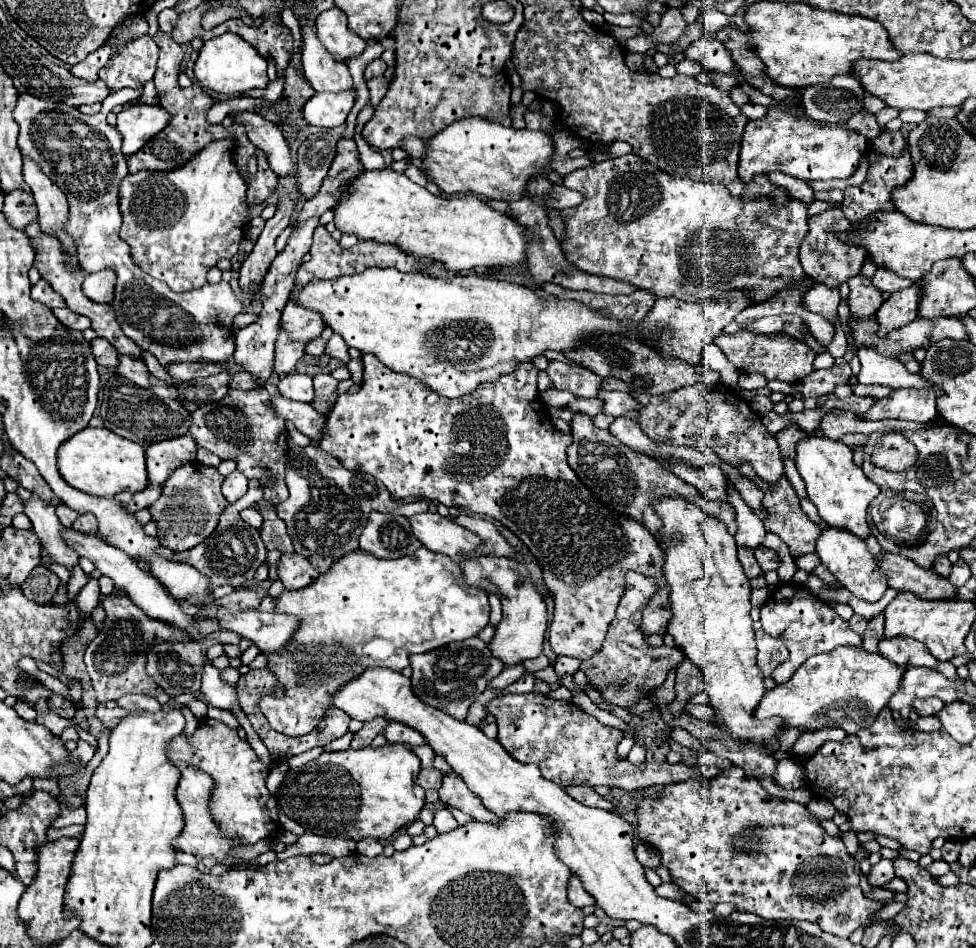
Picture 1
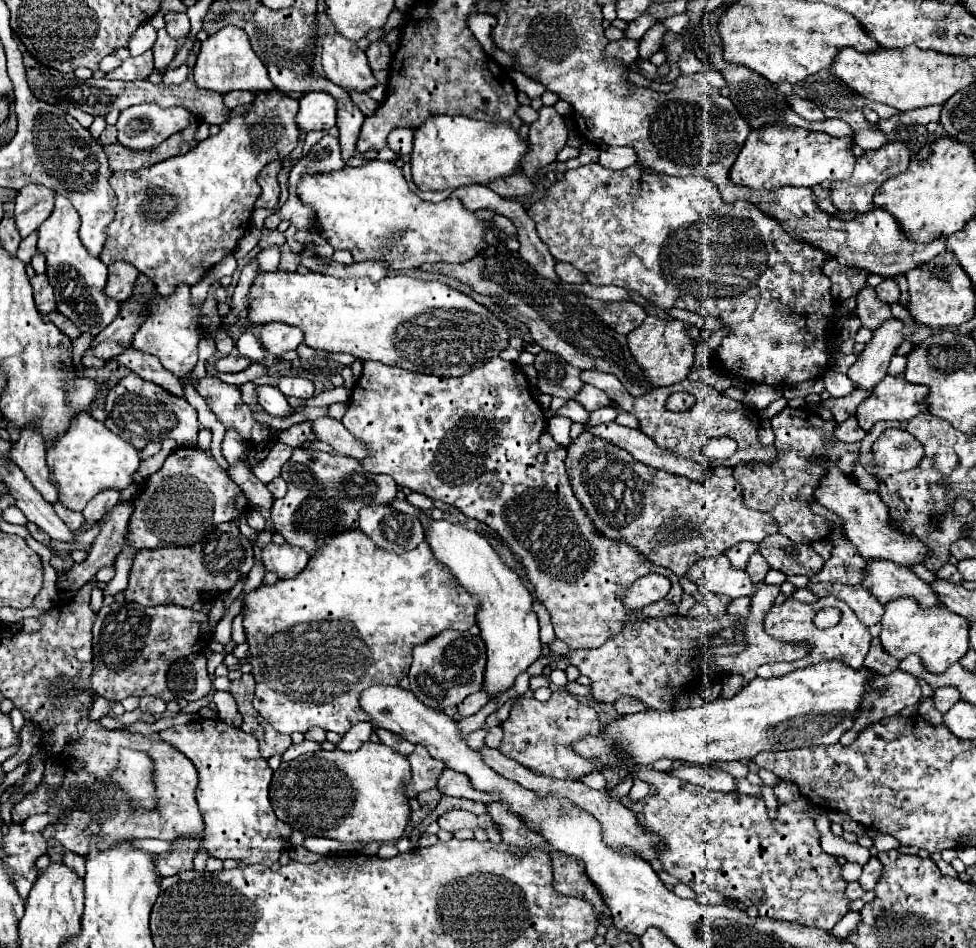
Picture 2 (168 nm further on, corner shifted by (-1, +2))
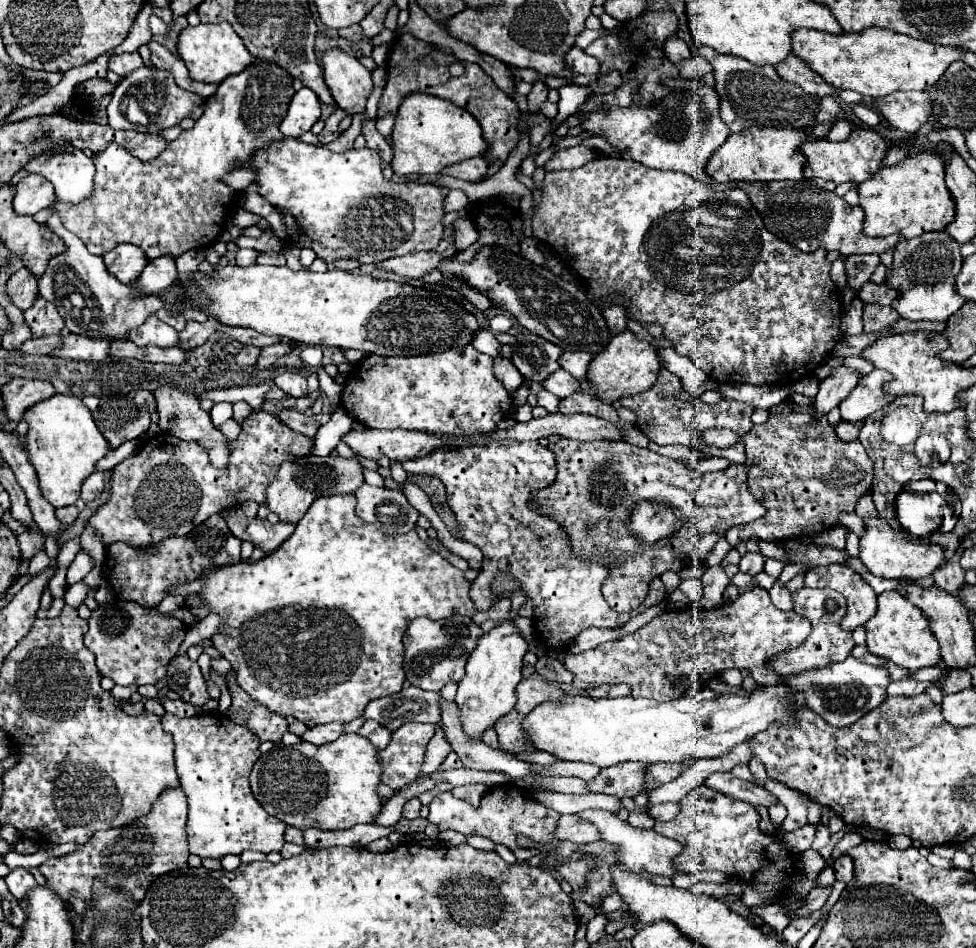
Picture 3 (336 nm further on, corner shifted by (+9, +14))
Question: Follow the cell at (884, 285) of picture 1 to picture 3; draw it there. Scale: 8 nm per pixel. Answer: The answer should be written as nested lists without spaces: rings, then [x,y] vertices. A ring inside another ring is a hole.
[[[867,282],[859,290],[859,300],[863,304],[879,304],[879,306],[889,306],[897,294],[887,286],[887,284],[873,284]]]

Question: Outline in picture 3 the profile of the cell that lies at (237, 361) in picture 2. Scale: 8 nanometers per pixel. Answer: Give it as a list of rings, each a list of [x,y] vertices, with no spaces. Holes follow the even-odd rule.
[[[243,346],[239,354],[235,354],[235,360],[239,362],[239,366],[253,366],[257,362],[261,354],[261,348],[257,346]]]

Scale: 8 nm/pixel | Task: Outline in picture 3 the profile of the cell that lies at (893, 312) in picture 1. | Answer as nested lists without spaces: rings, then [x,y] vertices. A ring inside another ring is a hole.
[[[841,366],[833,376],[823,380],[819,384],[819,394],[815,396],[815,412],[817,418],[825,416],[829,410],[841,404],[841,400],[847,398],[847,394],[857,386],[859,374]]]

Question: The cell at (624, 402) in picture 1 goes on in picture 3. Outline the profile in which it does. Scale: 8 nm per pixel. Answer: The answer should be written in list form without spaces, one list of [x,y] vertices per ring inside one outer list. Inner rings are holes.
[[[559,368],[557,374],[549,374],[549,378],[545,382],[541,382],[541,386],[559,398],[567,398],[569,394],[579,390],[579,382],[569,372],[565,372],[563,368]]]

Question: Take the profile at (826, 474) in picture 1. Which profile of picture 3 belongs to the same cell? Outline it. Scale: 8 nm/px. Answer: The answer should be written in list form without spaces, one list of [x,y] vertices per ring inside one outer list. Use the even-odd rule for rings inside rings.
[[[865,518],[863,520],[867,530],[861,536],[861,562],[869,568],[869,572],[883,576],[883,578],[925,578],[931,576],[935,570],[947,564],[947,558],[943,556],[943,548],[939,544],[927,544],[921,540],[911,540],[901,536],[901,532],[893,530],[885,518]]]

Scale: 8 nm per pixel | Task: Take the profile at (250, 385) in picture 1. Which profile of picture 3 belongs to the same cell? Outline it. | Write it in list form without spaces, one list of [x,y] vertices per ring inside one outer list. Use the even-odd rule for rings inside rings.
[[[283,410],[281,414],[279,414],[279,420],[285,424],[285,426],[289,426],[291,430],[295,430],[295,432],[301,432],[301,434],[305,434],[305,436],[309,436],[309,438],[315,438],[315,434],[317,434],[317,430],[319,430],[319,424],[315,422],[315,418],[309,414],[309,412],[305,412],[305,414],[301,414],[301,412],[297,412],[297,410]]]

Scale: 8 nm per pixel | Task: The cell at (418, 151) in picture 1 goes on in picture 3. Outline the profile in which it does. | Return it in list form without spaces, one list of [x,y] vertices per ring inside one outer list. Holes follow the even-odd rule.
[[[385,114],[385,116],[381,116],[381,118],[377,118],[377,120],[375,120],[375,128],[377,128],[377,130],[379,130],[379,134],[381,134],[381,136],[385,136],[385,138],[389,138],[389,136],[391,136],[393,124],[395,124],[395,116],[393,116],[393,114]]]

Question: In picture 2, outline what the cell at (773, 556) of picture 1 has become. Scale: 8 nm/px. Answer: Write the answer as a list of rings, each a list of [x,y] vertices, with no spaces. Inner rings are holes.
[[[773,534],[759,544],[759,554],[773,570],[787,576],[805,574],[813,576],[823,568],[823,558],[809,544],[795,544],[783,534]]]

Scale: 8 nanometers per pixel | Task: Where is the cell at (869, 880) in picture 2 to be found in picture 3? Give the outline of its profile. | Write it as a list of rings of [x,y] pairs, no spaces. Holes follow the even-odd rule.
[[[845,856],[837,858],[831,868],[833,868],[835,878],[837,878],[839,882],[849,882],[849,880],[853,878],[853,862],[851,862],[849,856],[847,856],[847,858],[845,858]]]

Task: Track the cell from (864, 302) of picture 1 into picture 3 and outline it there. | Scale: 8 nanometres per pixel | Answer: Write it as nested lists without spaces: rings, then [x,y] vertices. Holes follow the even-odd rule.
[[[867,304],[863,310],[863,324],[865,332],[879,332],[887,334],[889,328],[899,320],[899,314],[893,308],[877,306],[877,304]]]

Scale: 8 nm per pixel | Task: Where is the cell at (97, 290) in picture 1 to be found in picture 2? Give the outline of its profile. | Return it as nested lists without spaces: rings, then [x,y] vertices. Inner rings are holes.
[[[113,262],[107,266],[109,278],[105,286],[105,294],[109,298],[115,298],[117,302],[125,302],[131,296],[131,288],[137,280],[139,270],[127,262]]]

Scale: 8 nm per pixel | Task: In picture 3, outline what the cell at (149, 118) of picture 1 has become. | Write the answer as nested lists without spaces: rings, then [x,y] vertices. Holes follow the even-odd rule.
[[[143,66],[135,72],[131,72],[129,76],[125,76],[123,82],[117,86],[117,90],[113,90],[113,98],[107,106],[107,116],[109,116],[109,126],[115,130],[137,130],[137,132],[157,134],[165,128],[179,124],[183,118],[195,118],[197,120],[203,114],[203,106],[205,106],[205,98],[195,94],[195,92],[179,88],[175,84],[171,72]],[[131,102],[135,102],[137,108],[147,116],[147,124],[133,124],[127,120],[125,112],[127,112]]]

